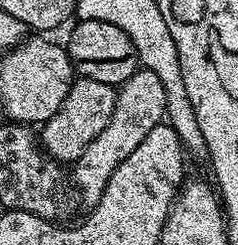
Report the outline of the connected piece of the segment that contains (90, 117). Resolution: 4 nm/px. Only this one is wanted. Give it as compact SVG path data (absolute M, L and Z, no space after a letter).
M76 76L69 95L65 103L48 121L42 122L37 136L42 144L44 154L48 157L54 157L60 163L73 163L105 131L109 119L113 119L115 110L116 86L109 83L101 83L98 79L89 79L88 77Z

